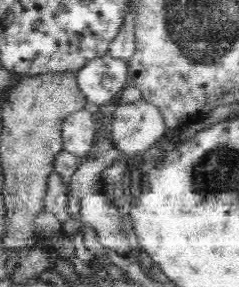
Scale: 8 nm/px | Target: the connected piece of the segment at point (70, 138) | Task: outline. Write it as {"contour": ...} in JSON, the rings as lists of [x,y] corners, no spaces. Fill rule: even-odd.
{"contour":[[[85,110],[71,111],[61,123],[61,141],[63,150],[78,156],[85,155],[91,147],[91,139],[95,133],[93,115]]]}

